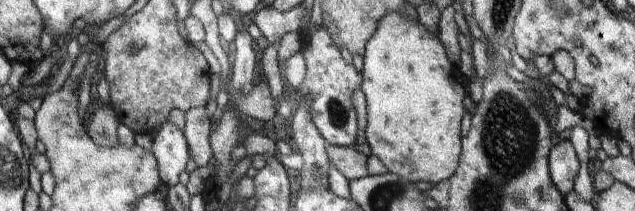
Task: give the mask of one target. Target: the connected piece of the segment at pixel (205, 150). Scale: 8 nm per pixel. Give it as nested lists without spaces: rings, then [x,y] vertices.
[[[206,106],[187,109],[185,111],[186,123],[182,130],[186,138],[190,159],[198,167],[206,167],[212,160],[212,148],[210,145],[211,117],[208,116]]]

